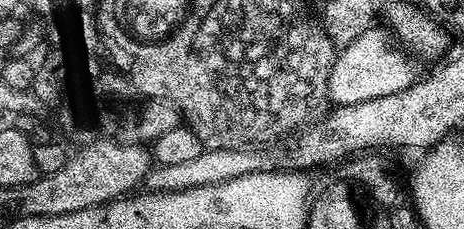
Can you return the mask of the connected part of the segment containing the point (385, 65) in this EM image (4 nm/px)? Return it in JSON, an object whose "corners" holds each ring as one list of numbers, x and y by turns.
{"corners":[[379,28,366,29,349,43,349,47,336,52,327,88,327,96,335,105,360,105,369,99,397,95,397,91,405,91,415,84,417,74,414,63,410,61,412,58,396,44,386,28]]}

